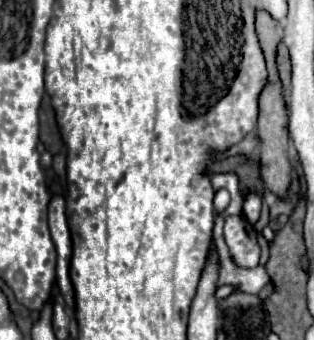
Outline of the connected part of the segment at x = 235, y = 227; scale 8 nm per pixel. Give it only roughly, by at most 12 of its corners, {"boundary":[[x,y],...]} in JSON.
{"boundary":[[243,214],[225,218],[235,266],[255,268],[257,232]]}

